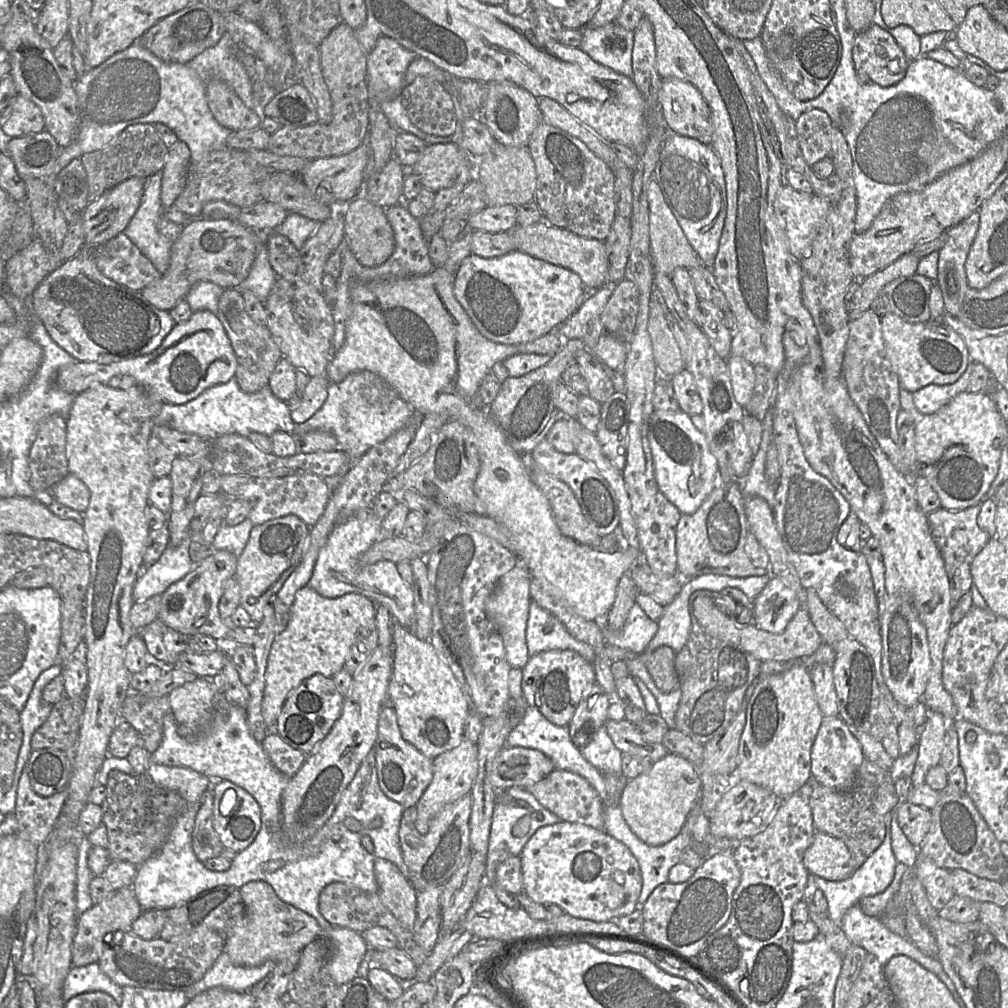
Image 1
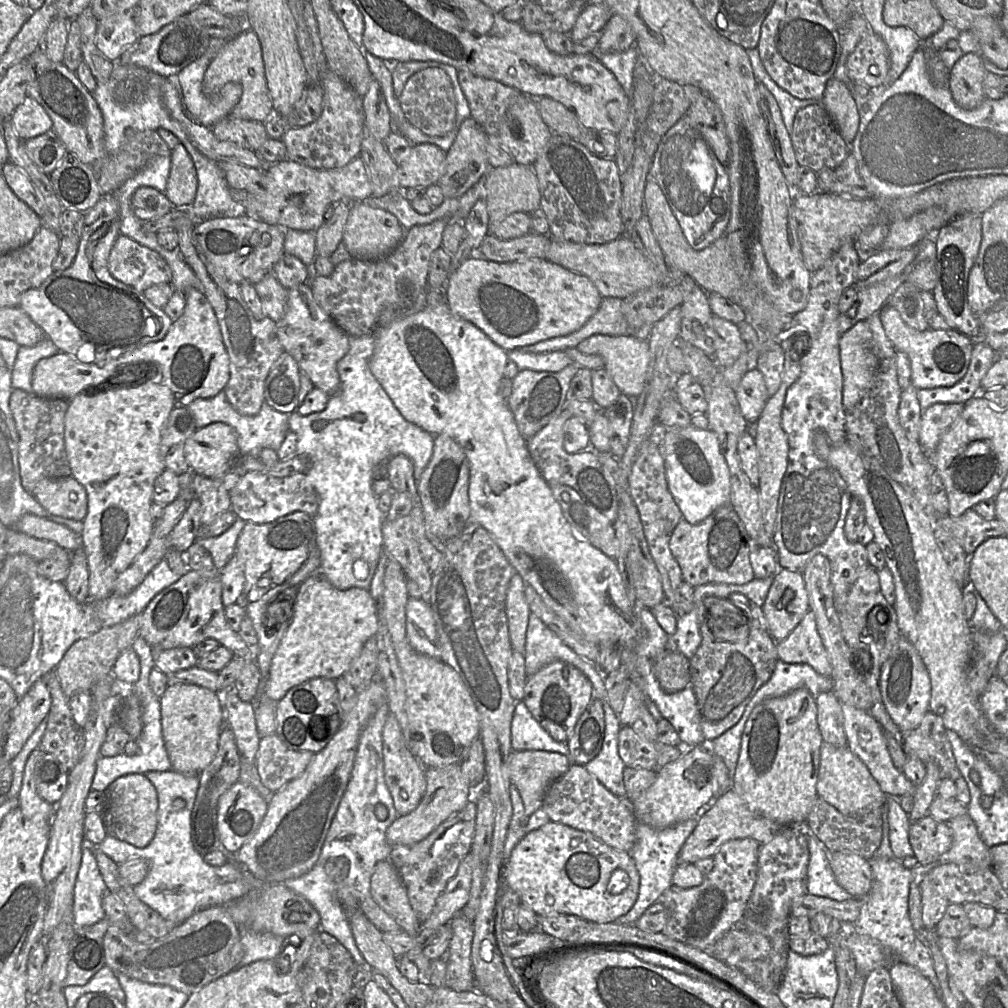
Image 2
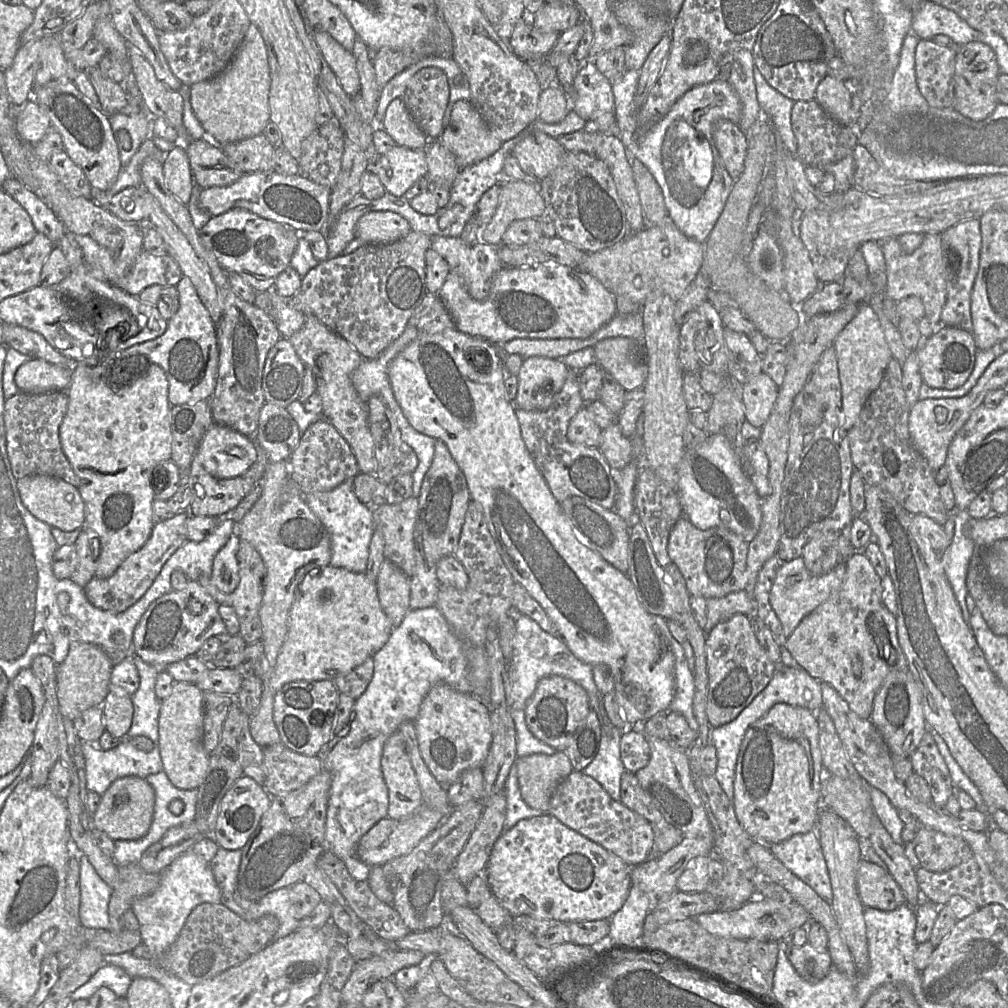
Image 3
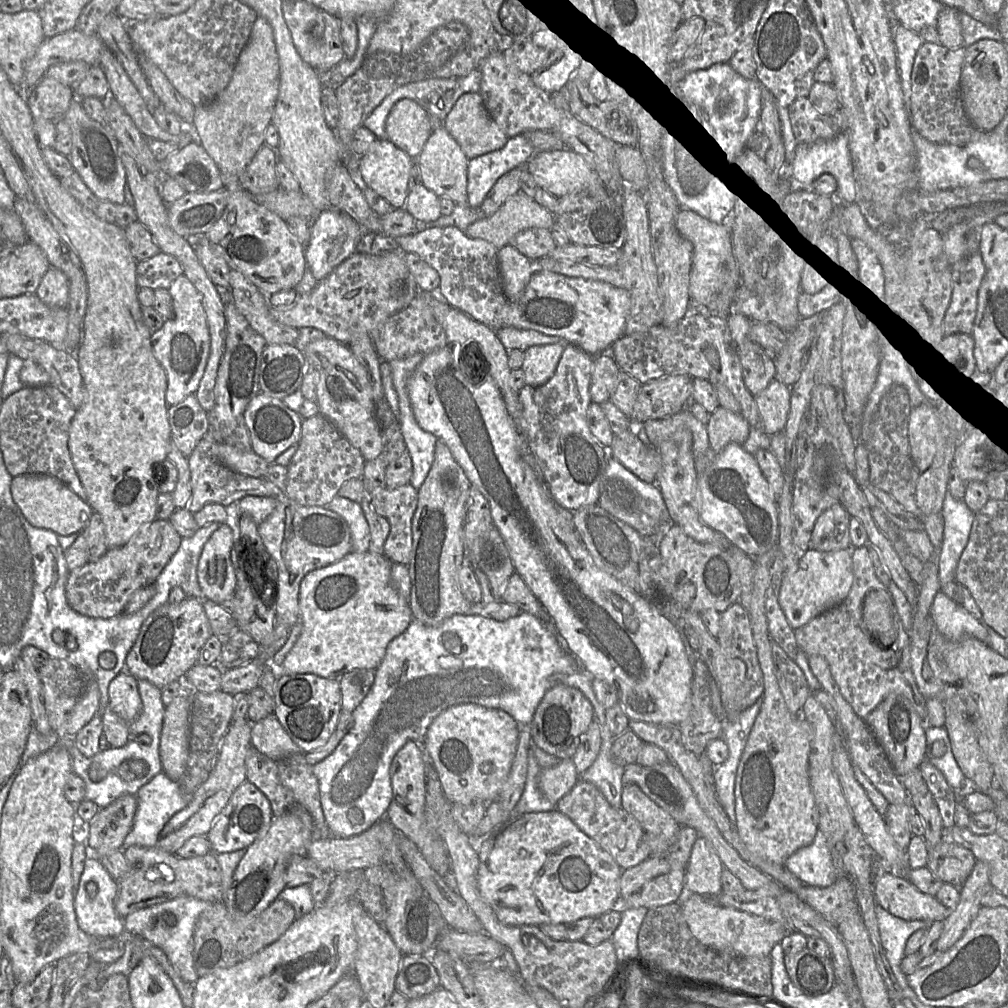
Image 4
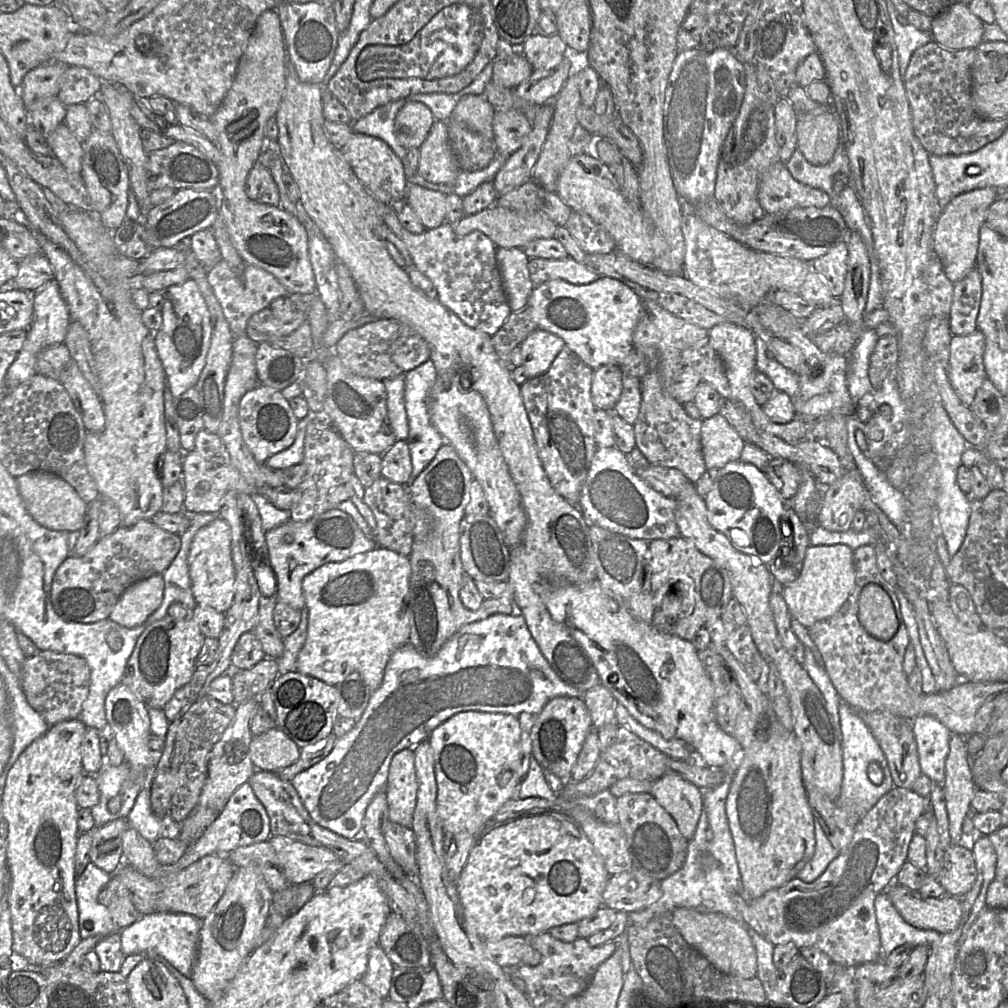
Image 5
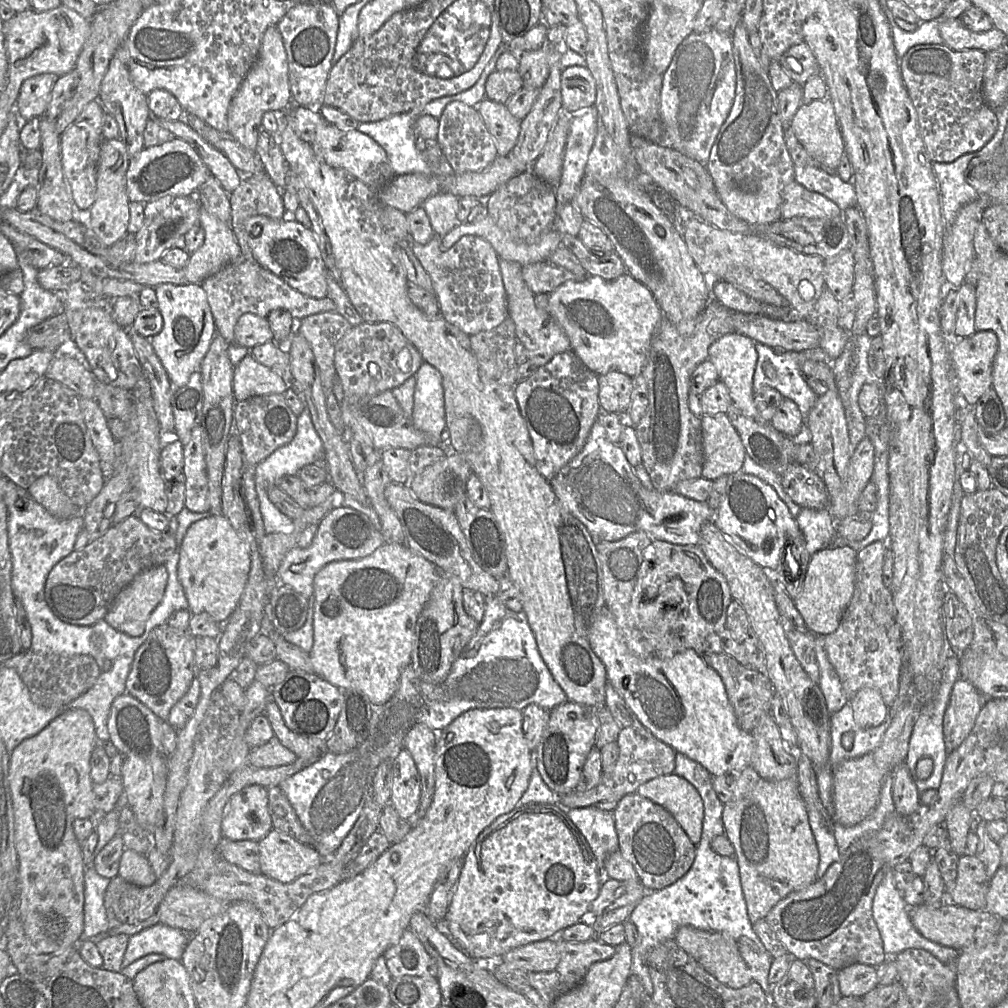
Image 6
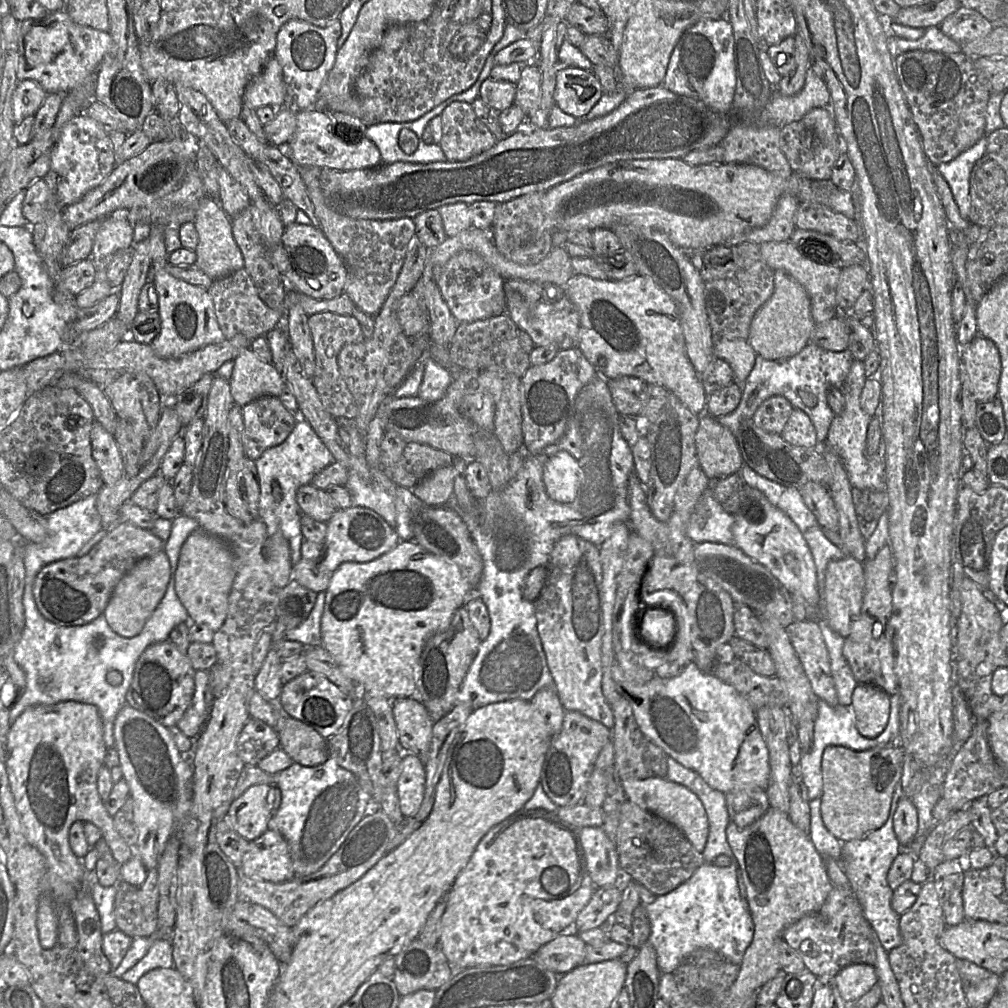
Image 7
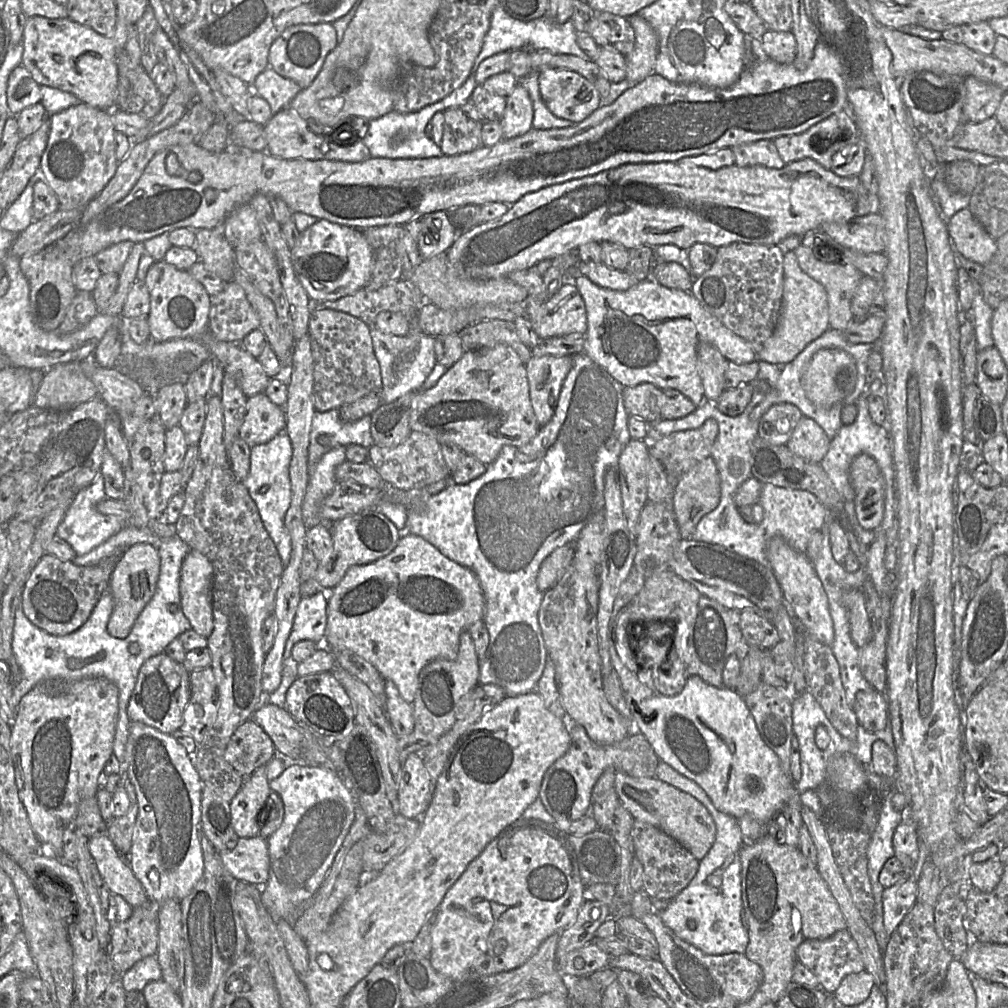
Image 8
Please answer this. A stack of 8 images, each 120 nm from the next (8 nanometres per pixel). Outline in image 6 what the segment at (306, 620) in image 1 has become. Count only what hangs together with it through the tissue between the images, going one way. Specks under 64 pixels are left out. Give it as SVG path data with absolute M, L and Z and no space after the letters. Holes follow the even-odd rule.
M384 544L372 554L354 560L333 561L326 564L314 577L314 642L309 652L313 672L339 689L355 689L367 696L372 705L382 705L389 701L399 687L403 670L412 664L412 650L414 646L416 624L418 617L427 603L432 590L440 576L438 568L425 558L413 552L406 544Z

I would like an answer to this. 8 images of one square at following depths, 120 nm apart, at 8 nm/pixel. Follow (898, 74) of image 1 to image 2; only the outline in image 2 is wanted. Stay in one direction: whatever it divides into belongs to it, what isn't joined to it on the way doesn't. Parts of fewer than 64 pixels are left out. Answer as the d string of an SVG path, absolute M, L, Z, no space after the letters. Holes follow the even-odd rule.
M871 30L861 38L846 62L850 82L864 83L870 89L883 84L889 68L887 45Z

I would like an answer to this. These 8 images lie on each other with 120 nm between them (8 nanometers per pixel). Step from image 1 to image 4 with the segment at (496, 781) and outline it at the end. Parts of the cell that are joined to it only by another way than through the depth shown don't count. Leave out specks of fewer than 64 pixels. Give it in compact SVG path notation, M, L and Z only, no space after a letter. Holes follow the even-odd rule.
M571 759L560 760L552 767L540 770L538 788L553 805L577 783L578 773Z

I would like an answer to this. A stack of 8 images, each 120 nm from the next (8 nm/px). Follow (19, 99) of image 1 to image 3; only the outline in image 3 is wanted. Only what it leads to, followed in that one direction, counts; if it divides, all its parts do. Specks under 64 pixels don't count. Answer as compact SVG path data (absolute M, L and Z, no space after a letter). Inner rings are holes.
M30 98L16 114L16 130L20 138L29 144L42 140L52 128L48 115Z

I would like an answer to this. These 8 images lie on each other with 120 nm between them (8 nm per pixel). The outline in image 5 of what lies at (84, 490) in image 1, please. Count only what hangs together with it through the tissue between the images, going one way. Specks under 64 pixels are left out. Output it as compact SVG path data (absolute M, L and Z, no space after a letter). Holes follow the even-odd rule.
M34 471L17 477L16 482L26 510L38 524L66 532L82 528L88 505L63 478L49 471Z

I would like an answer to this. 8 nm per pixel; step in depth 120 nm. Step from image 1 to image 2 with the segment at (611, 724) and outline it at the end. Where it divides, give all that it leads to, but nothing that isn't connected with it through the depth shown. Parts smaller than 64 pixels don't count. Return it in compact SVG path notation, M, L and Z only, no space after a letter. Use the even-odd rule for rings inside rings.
M622 726L618 735L618 754L626 767L655 770L657 751L652 743L637 734L631 726Z

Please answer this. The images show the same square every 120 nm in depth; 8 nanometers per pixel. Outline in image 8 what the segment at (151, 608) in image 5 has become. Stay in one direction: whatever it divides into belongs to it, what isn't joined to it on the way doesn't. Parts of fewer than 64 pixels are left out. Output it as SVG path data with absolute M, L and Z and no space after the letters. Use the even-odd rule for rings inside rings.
M138 543L127 548L118 558L109 582L114 609L108 622L108 632L120 639L126 638L137 617L153 597L160 574L158 548L149 543Z

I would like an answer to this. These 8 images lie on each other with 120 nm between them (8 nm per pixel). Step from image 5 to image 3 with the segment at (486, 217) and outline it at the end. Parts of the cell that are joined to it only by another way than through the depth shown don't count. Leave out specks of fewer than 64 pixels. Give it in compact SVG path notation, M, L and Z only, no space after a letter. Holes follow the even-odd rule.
M505 179L501 183L496 212L492 220L482 228L480 239L498 247L502 244L503 235L513 221L538 219L545 213L545 202L538 186Z

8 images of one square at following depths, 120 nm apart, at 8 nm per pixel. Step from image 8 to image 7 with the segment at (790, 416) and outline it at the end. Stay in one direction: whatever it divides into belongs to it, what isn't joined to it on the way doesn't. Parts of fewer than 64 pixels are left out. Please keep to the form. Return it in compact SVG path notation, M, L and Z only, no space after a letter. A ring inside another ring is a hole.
M781 395L766 399L753 415L754 423L768 433L780 434L794 407Z

